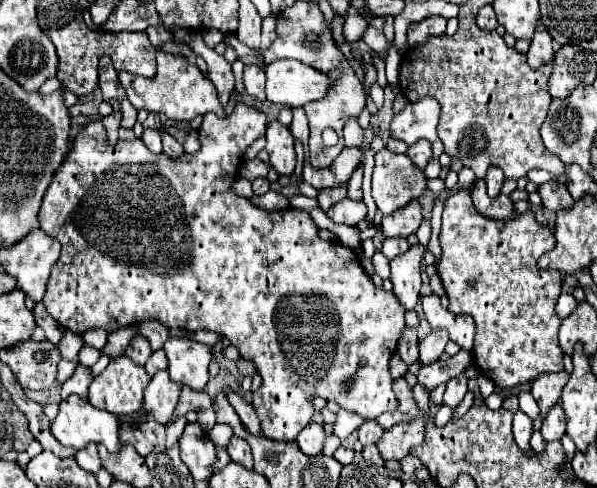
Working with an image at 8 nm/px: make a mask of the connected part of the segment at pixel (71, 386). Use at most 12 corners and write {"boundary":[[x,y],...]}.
{"boundary":[[84,364],[62,384],[62,398],[86,398],[94,374]]}

